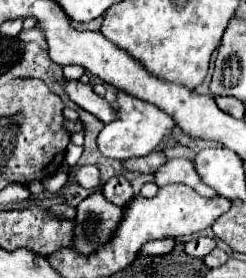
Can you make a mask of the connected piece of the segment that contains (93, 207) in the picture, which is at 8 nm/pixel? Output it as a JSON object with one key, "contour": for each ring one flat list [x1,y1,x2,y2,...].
{"contour":[[94,192,90,194,86,200,82,200,78,204,78,214,74,218,76,222,76,230,74,230,74,248,80,250,82,254,90,254,94,252,98,246,104,246,108,242,108,238,112,238,112,232,116,230,118,222,122,218,122,208,114,206,112,202,108,202,102,192]]}

